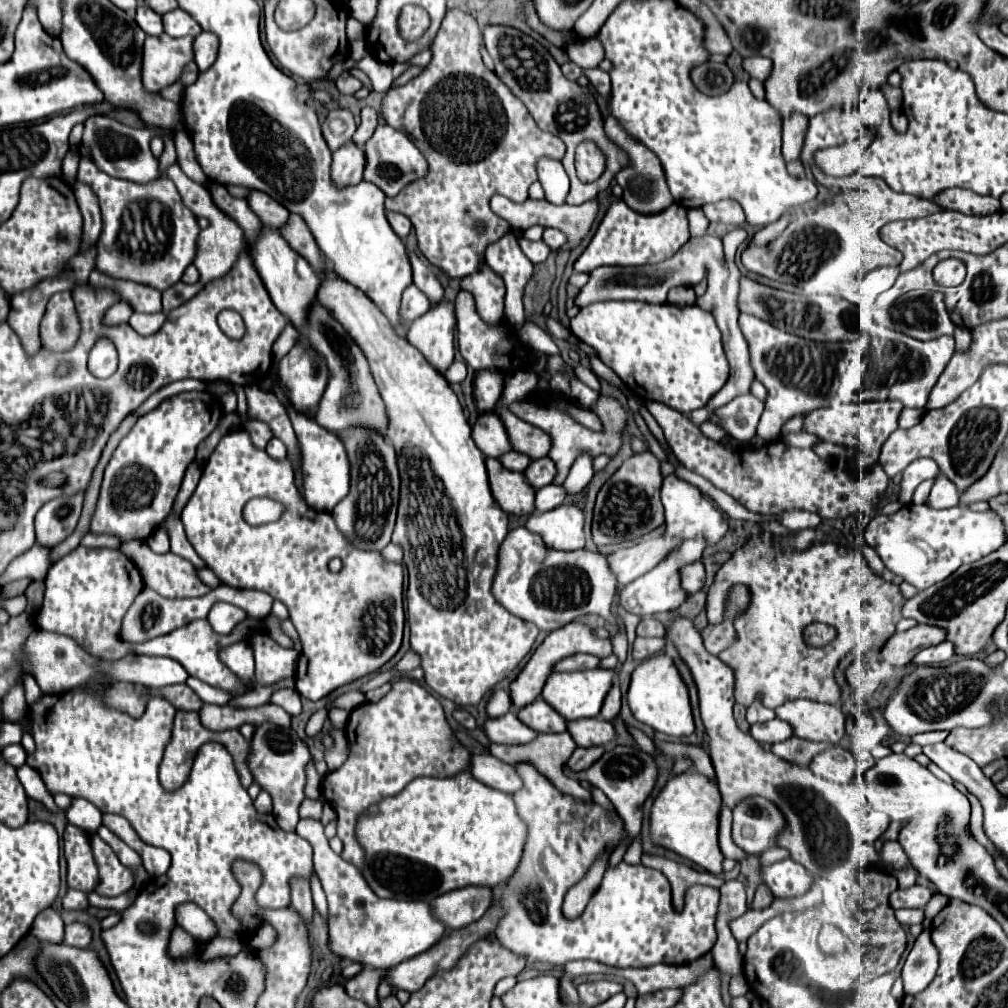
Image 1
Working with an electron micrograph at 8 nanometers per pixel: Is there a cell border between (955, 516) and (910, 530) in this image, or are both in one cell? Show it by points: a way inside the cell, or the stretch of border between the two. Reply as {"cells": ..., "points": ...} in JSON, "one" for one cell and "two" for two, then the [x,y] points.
{"cells":"one","points":[[932,513]]}

